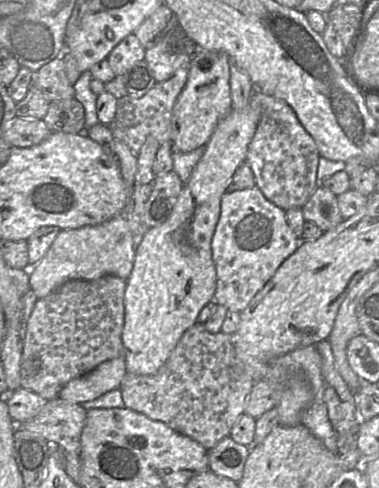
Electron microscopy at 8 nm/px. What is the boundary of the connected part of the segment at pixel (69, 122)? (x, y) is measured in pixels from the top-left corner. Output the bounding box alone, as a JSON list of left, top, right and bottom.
[43,98,84,134]

